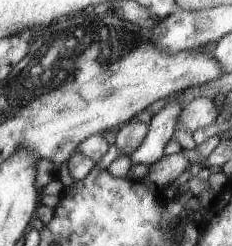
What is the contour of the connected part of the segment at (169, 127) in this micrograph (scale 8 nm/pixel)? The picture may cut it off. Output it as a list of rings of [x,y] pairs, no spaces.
[[[170,99],[162,110],[150,118],[147,134],[128,156],[132,164],[149,166],[162,157],[164,145],[173,137],[174,123],[180,110],[180,105]]]

